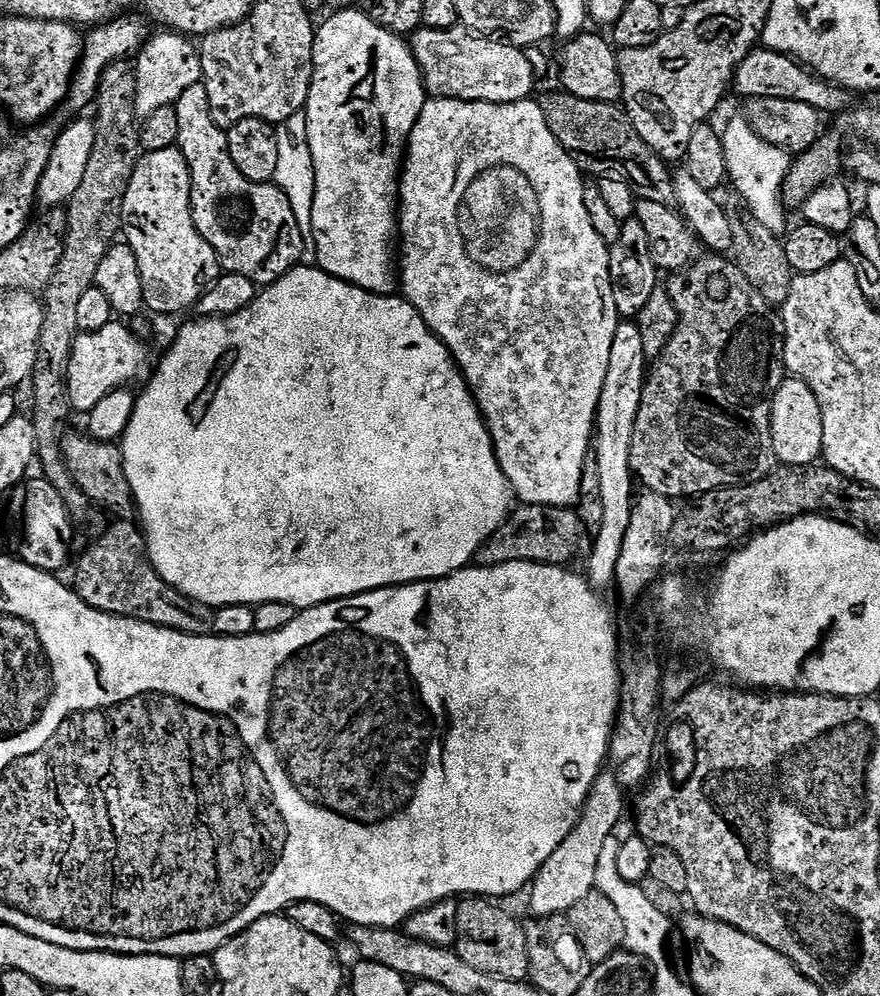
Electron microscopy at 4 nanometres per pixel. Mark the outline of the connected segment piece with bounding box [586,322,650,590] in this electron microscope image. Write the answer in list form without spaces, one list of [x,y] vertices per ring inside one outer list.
[[[621,322],[614,330],[614,342],[610,346],[610,366],[606,370],[606,382],[602,382],[602,398],[598,402],[594,425],[594,455],[598,458],[598,478],[602,489],[602,522],[595,529],[596,541],[588,556],[586,579],[597,590],[611,589],[616,579],[618,554],[622,554],[622,542],[630,527],[630,514],[634,503],[634,477],[630,462],[630,446],[634,442],[634,422],[642,406],[642,390],[650,358],[642,350],[642,330],[634,322]]]

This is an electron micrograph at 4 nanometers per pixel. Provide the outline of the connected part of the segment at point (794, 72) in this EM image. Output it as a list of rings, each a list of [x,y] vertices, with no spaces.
[[[757,46],[752,49],[746,58],[736,68],[732,75],[731,87],[736,88],[745,101],[757,100],[758,98],[778,98],[779,100],[793,100],[794,102],[806,102],[806,106],[814,106],[821,114],[828,112],[847,113],[853,107],[853,93],[847,88],[841,88],[838,84],[832,84],[828,80],[821,80],[805,68],[799,60],[791,56],[775,52],[773,48]]]

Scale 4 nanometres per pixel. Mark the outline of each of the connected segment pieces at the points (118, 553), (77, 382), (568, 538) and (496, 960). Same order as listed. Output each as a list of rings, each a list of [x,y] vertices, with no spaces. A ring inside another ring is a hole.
[[[117,519],[109,523],[108,529],[88,545],[80,561],[79,556],[75,561],[74,590],[94,610],[185,632],[188,636],[213,635],[215,611],[209,605],[183,596],[156,573],[148,561],[148,545],[143,531],[133,521]]]
[[[113,322],[102,326],[102,330],[79,333],[73,343],[67,376],[69,402],[77,413],[87,414],[106,398],[106,394],[129,387],[133,383],[131,380],[139,376],[149,375],[152,356],[140,340],[143,339],[124,322]]]
[[[520,504],[509,515],[508,519],[486,542],[476,551],[475,563],[482,568],[490,566],[502,566],[506,562],[534,562],[535,564],[559,564],[561,566],[571,565],[571,560],[580,552],[580,543],[584,540],[586,529],[580,521],[580,515],[575,507],[559,508],[558,506],[538,506],[537,504]]]
[[[464,898],[457,903],[454,950],[469,966],[474,966],[474,970],[482,970],[482,974],[528,980],[530,954],[525,925],[519,924],[510,913],[503,912],[496,904],[499,903],[488,898]]]

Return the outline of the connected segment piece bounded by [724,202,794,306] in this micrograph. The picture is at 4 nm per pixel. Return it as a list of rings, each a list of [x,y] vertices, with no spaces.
[[[740,202],[735,203],[724,204],[726,218],[730,218],[731,259],[738,266],[738,270],[742,270],[746,278],[750,278],[750,286],[754,286],[758,294],[766,298],[768,304],[783,306],[790,294],[790,286],[794,279],[790,262],[786,262],[784,241],[777,233],[771,232],[765,224],[758,222],[758,218],[747,206]]]

